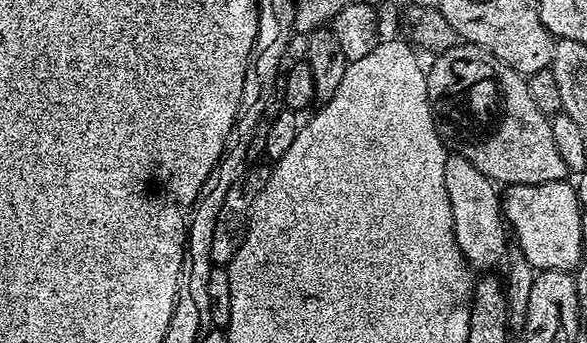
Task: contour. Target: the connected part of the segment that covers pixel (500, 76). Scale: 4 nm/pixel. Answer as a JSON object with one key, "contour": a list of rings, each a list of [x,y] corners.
{"contour":[[[466,43],[449,47],[432,61],[435,62],[431,69],[429,65],[426,70],[427,102],[431,105],[431,114],[435,116],[435,130],[452,154],[469,159],[481,175],[503,187],[568,180],[565,159],[561,159],[557,142],[553,140],[551,117],[542,113],[537,103],[533,103],[524,74],[497,59],[489,50]]]}

